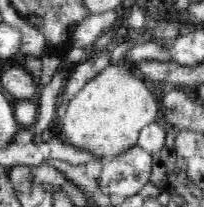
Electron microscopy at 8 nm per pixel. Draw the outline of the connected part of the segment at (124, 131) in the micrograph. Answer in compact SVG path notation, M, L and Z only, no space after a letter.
M122 61L107 66L74 94L68 102L65 118L55 126L63 140L104 161L138 145L141 130L157 120L159 102L151 88L147 88L146 80L137 78L129 65Z

